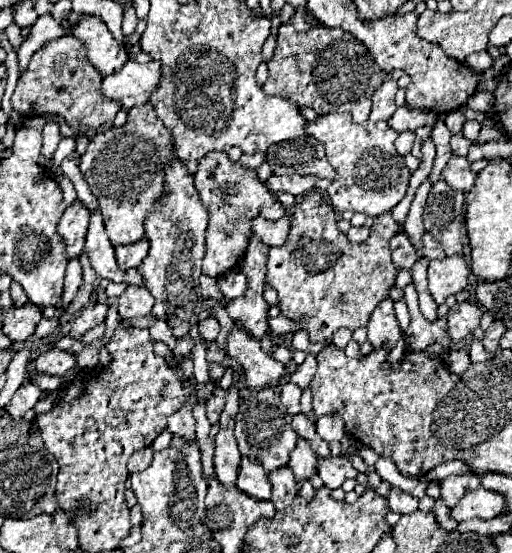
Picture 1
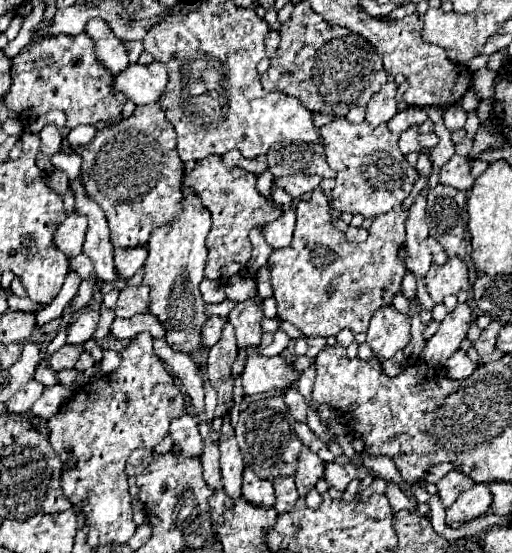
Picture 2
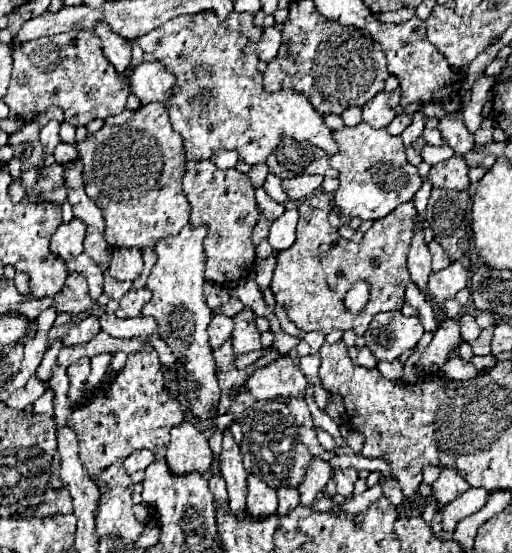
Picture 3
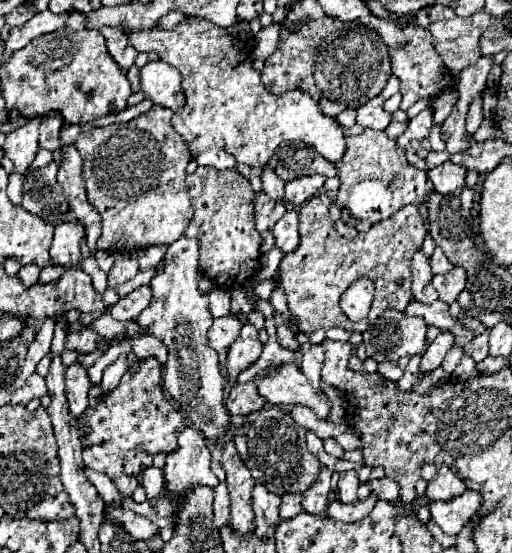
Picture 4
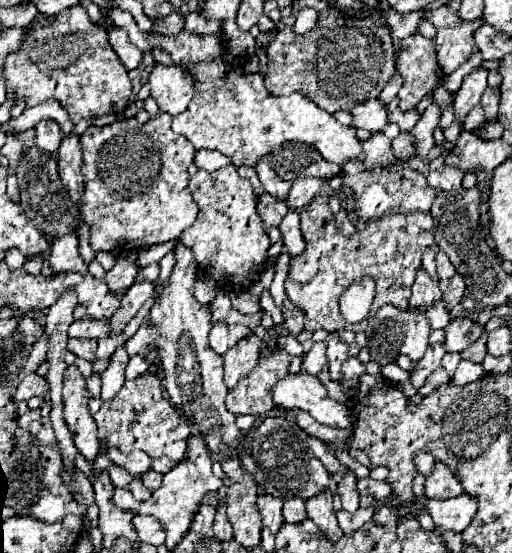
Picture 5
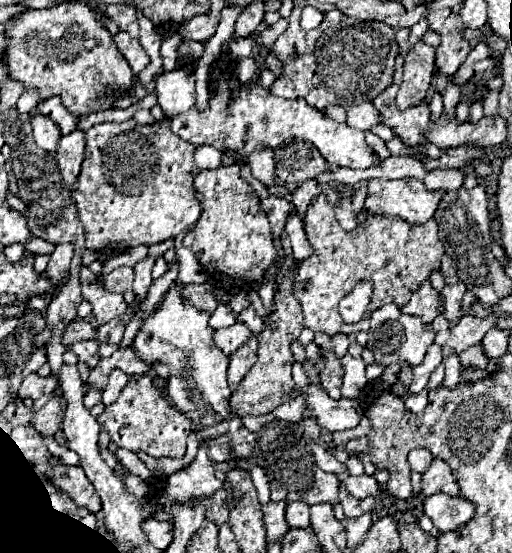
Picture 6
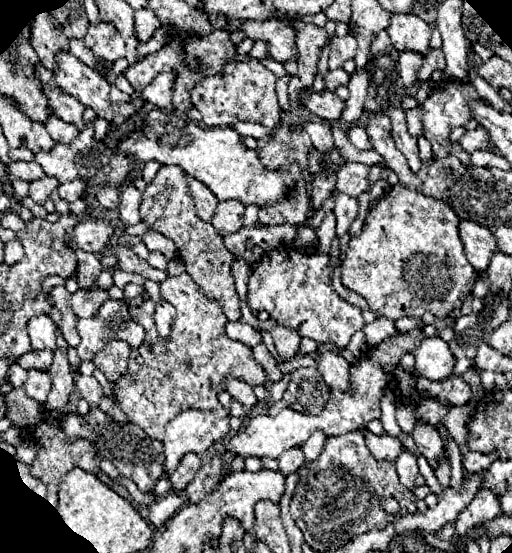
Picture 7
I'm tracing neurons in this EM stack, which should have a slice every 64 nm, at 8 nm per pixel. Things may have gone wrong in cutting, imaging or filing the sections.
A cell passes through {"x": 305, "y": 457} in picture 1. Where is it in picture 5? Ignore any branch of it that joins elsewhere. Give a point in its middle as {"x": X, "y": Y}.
{"x": 320, "y": 510}

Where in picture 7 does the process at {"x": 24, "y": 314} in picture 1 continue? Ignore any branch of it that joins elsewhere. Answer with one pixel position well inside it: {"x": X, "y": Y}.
{"x": 409, "y": 65}

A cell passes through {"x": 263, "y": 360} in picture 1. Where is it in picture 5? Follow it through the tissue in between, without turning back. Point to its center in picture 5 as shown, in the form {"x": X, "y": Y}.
{"x": 298, "y": 391}

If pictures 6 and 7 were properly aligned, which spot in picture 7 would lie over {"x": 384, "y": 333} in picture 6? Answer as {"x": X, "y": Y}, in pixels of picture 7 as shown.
{"x": 124, "y": 321}

